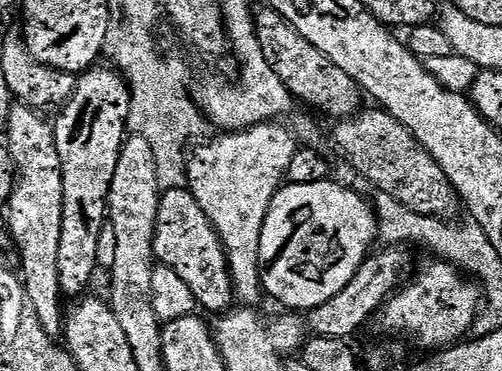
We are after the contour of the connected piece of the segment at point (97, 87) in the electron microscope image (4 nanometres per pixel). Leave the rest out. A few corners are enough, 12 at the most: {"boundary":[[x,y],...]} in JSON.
{"boundary":[[111,66],[76,80],[54,119],[62,163],[58,281],[83,296],[128,131]]}

